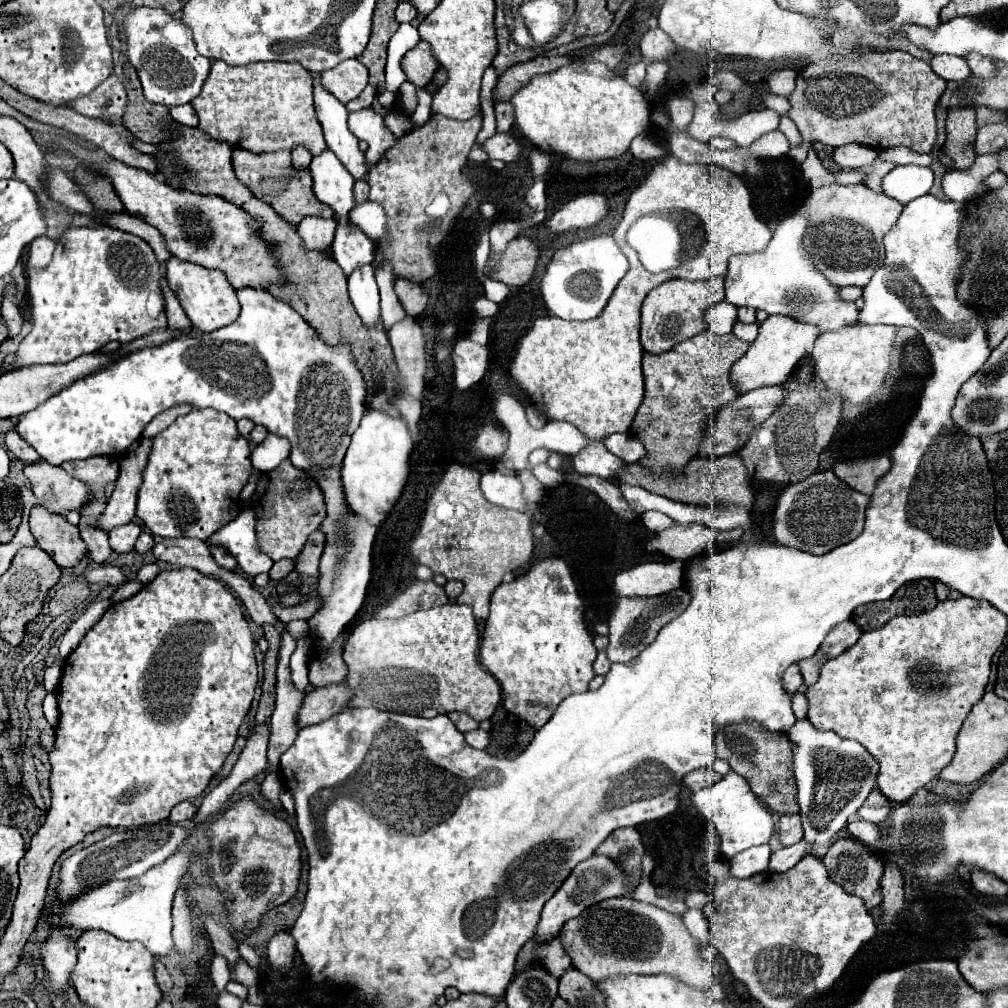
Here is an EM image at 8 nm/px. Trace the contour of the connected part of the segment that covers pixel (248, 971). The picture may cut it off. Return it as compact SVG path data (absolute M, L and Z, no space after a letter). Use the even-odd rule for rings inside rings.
M244 960L238 962L238 966L234 968L232 972L232 980L240 982L246 987L254 986L258 984L259 974L256 970L252 970Z

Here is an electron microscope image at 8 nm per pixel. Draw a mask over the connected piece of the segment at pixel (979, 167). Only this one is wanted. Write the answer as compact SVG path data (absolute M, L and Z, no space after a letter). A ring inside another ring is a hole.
M996 154L976 156L972 168L950 170L942 176L942 190L952 202L968 202L976 192L982 180L998 170Z

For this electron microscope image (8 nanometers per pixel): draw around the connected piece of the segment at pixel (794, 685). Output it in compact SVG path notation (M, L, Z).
M792 664L792 666L788 666L786 668L786 672L784 672L784 690L788 692L788 694L796 694L800 688L802 688L802 674L800 674L800 670L798 670L798 666L796 664Z

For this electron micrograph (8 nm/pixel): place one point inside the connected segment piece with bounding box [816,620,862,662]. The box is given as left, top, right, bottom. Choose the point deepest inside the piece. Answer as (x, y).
(847, 635)

